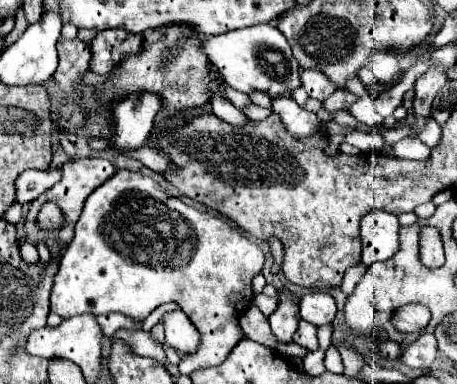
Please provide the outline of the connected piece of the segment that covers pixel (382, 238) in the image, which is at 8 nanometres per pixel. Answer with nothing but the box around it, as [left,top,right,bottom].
[360,210,400,266]

